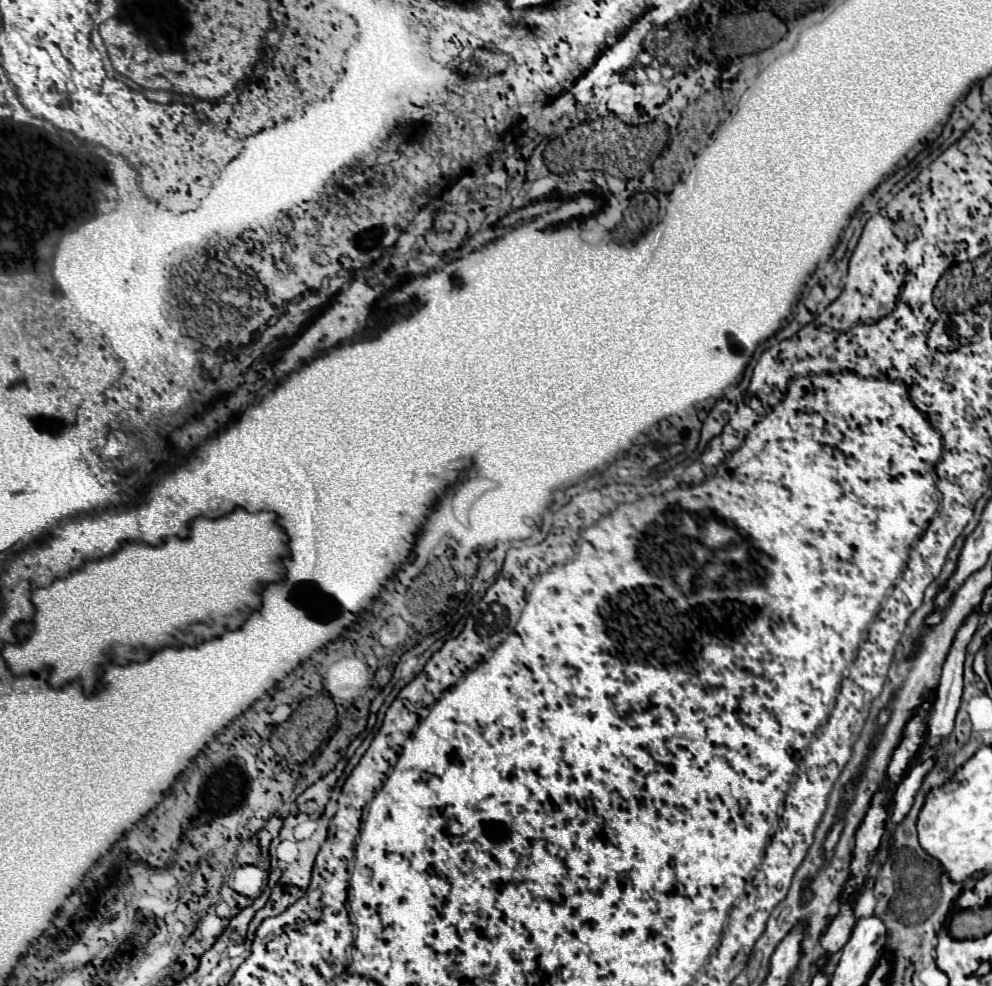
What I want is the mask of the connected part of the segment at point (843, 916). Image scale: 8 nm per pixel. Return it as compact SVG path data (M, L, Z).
M848 891L848 897L842 901L840 913L832 919L828 931L826 931L826 933L822 935L822 939L820 939L820 943L822 943L824 951L826 951L826 957L820 959L818 967L824 967L824 965L830 961L830 957L832 957L838 949L842 949L842 945L844 945L844 943L848 941L848 937L850 937L850 931L852 931L852 927L854 927L854 923L856 923L852 897L854 897L854 893Z

